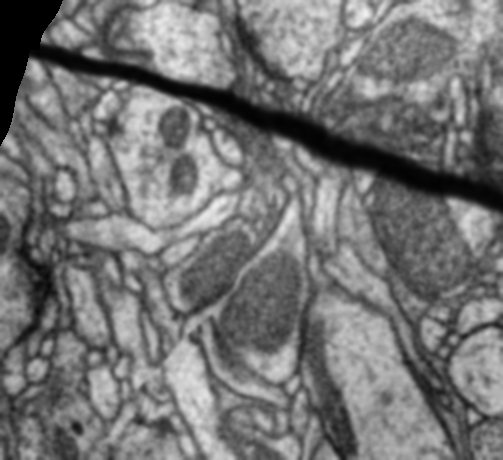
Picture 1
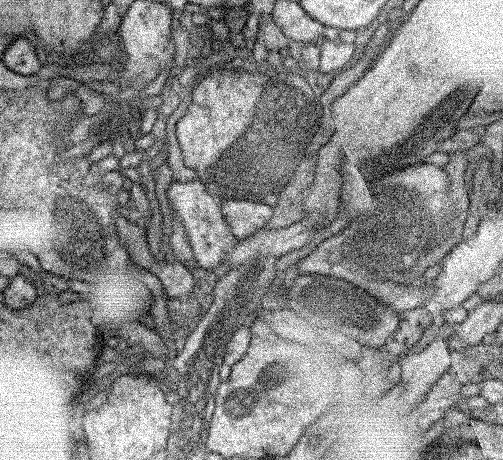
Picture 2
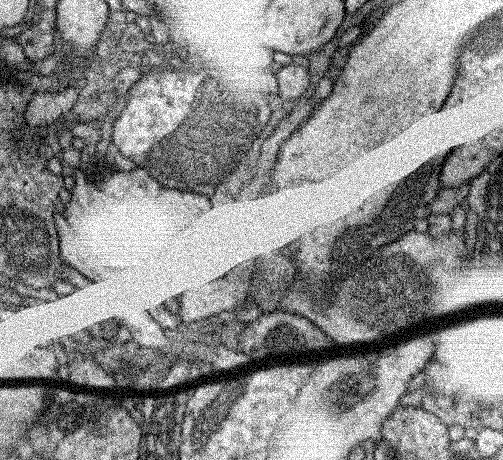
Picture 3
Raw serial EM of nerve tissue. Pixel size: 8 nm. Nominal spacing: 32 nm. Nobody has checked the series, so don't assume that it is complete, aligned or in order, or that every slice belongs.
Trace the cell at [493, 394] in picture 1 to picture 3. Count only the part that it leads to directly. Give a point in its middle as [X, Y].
[301, 16]

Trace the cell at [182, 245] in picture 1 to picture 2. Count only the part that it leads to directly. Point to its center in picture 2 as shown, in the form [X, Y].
[347, 347]

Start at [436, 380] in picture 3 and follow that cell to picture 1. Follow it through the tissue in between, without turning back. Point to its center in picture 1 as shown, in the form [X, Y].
[102, 391]

